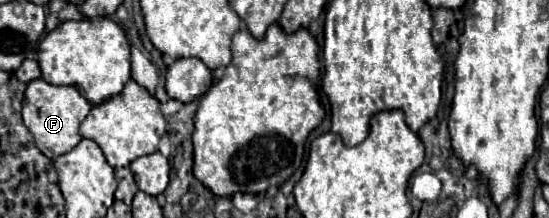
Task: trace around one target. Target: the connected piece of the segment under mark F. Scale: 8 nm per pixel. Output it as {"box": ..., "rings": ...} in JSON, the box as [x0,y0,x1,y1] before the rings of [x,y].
{"box":[23,79,91,161],"rings":[[[35,79],[25,89],[25,101],[23,101],[23,121],[25,127],[31,131],[37,149],[55,161],[55,157],[71,151],[79,141],[79,125],[91,111],[91,105],[87,99],[77,91],[77,87],[57,87],[49,85],[43,79]]]}

